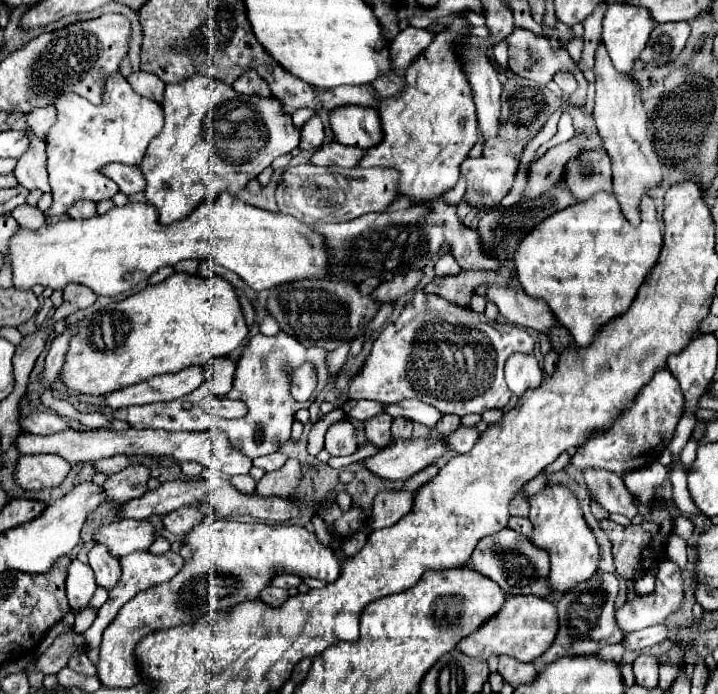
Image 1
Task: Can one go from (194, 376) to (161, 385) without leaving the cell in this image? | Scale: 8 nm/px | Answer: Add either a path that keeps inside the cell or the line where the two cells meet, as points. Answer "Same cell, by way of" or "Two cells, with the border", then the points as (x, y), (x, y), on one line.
Same cell, by way of (191, 383)

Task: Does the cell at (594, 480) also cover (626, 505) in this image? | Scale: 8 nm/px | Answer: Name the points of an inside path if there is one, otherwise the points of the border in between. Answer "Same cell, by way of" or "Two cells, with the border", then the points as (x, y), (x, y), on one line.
Same cell, by way of (622, 509)

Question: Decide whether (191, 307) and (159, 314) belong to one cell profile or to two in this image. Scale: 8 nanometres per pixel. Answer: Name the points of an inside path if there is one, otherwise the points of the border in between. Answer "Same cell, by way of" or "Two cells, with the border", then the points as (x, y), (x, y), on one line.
Same cell, by way of (175, 307)

